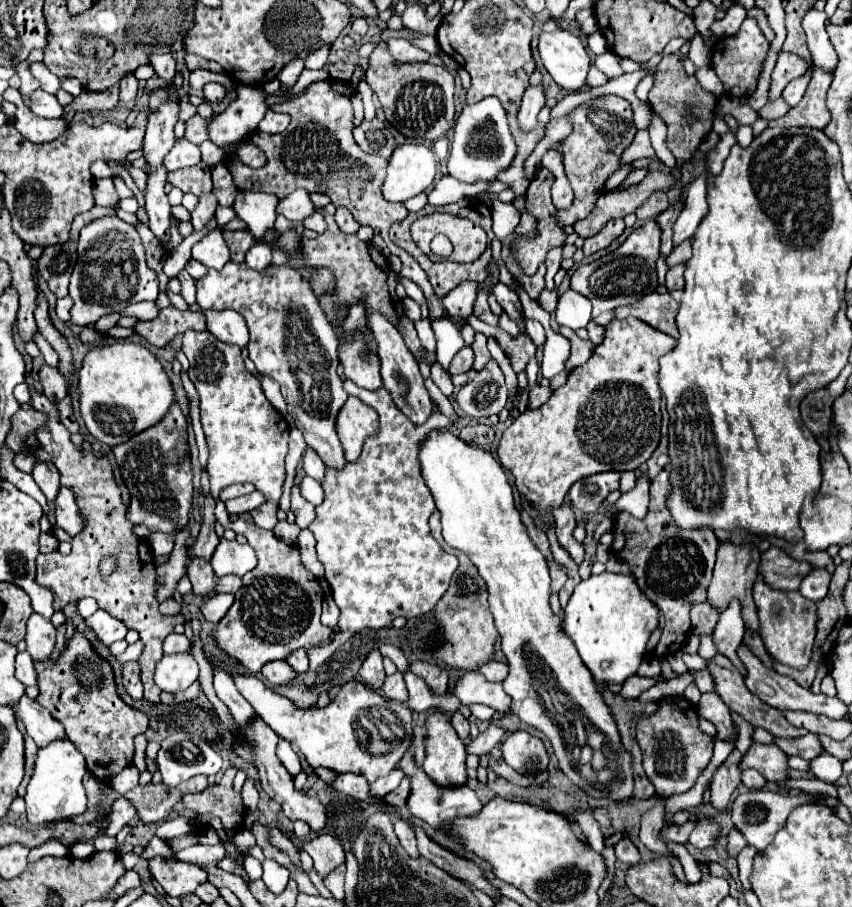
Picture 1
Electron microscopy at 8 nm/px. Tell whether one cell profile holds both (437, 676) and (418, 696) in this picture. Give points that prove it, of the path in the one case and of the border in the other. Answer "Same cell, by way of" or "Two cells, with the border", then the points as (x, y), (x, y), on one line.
Two cells, with the border (409, 670), (411, 670), (415, 675), (421, 677), (421, 679), (424, 679), (425, 683), (430, 687), (430, 690), (440, 698)

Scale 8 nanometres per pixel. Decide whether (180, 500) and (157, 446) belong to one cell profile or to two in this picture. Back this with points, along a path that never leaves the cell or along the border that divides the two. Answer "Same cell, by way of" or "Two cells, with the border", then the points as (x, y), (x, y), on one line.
Same cell, by way of (169, 473)

